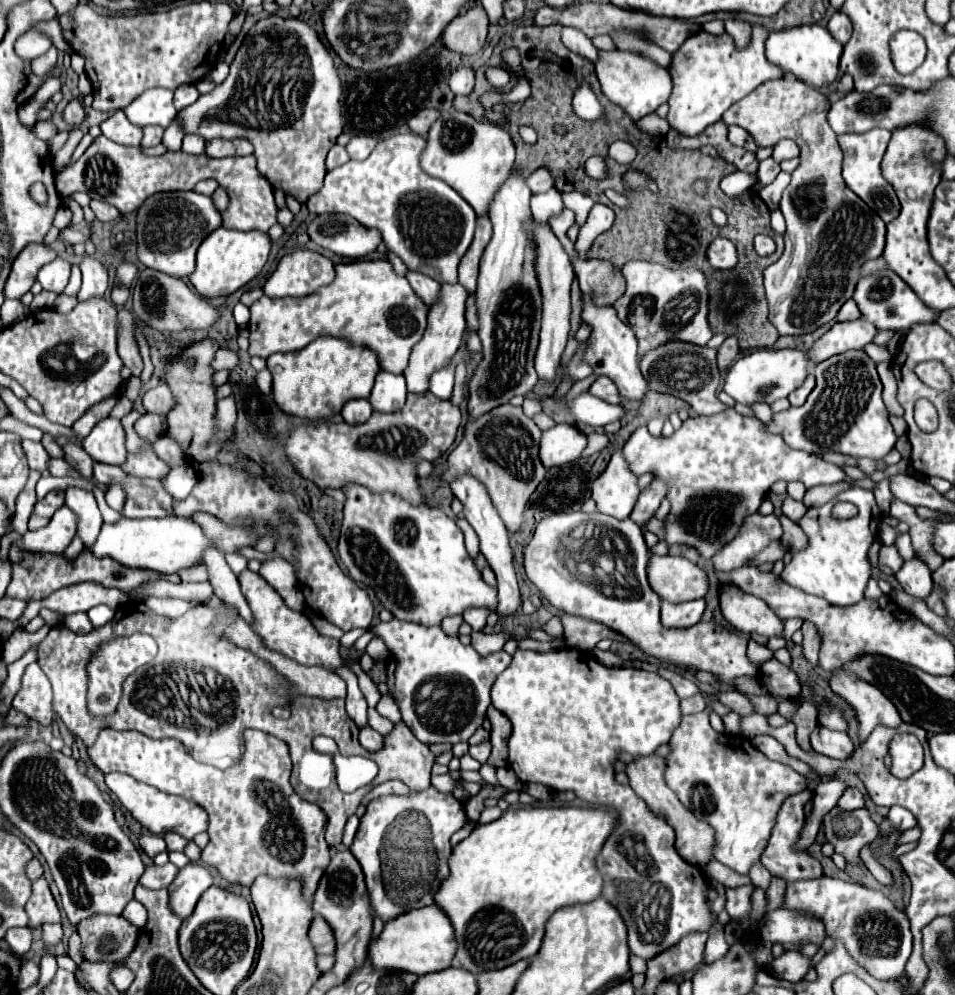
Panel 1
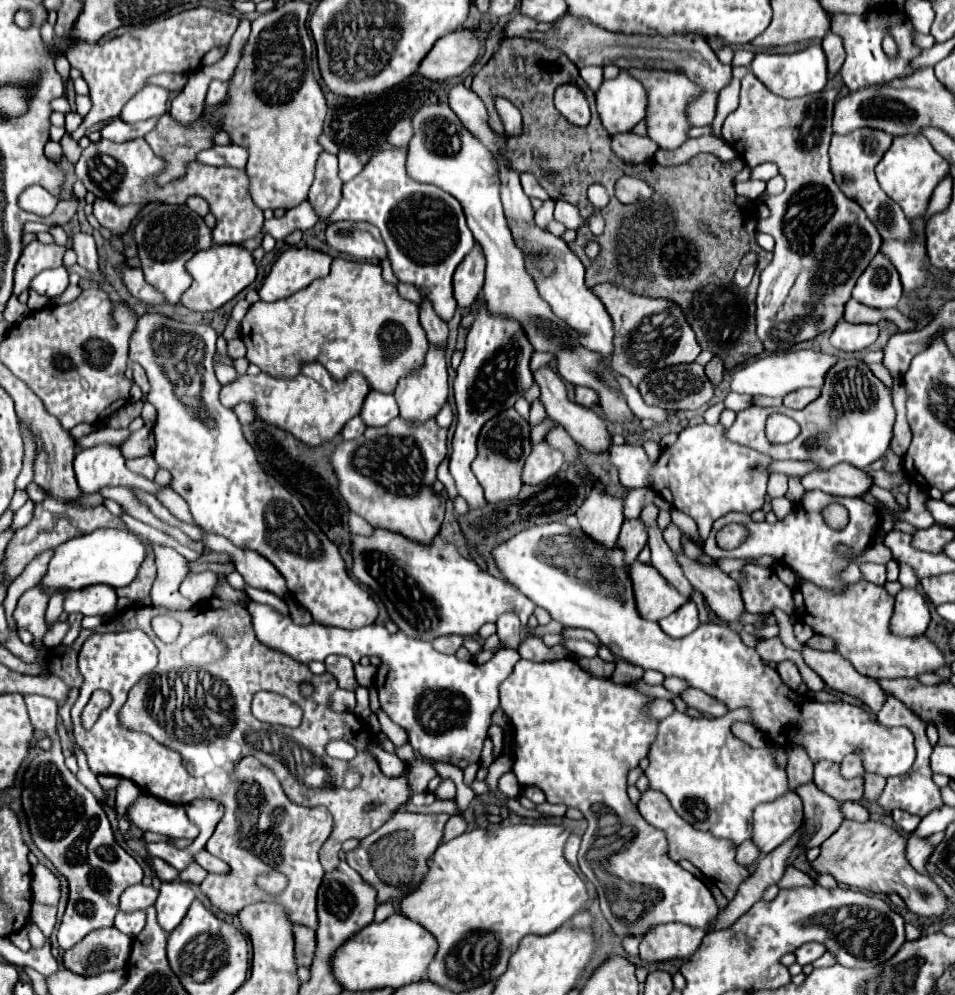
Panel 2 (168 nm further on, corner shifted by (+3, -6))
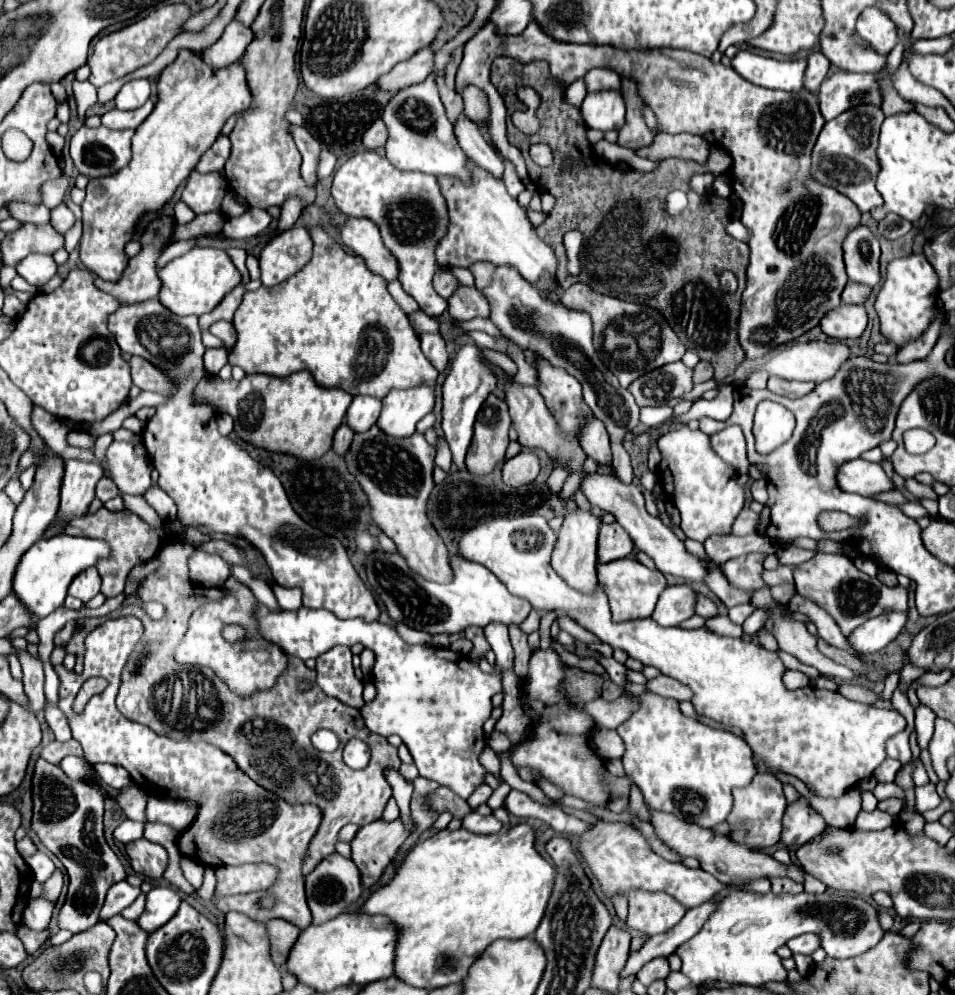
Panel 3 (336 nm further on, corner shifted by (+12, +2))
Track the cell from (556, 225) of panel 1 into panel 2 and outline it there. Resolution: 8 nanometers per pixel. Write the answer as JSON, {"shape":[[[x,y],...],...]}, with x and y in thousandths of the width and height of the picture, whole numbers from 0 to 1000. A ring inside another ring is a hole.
{"shape":[[[573,201],[573,203],[569,203],[569,209],[562,211],[562,215],[560,215],[560,225],[562,225],[564,229],[571,229],[571,231],[573,231],[575,223],[581,221],[579,209],[581,209],[581,203],[579,203],[579,201]]]}

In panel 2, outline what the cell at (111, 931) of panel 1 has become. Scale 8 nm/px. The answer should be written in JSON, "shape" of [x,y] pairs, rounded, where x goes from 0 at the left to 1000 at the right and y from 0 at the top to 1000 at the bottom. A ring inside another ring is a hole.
{"shape":[[[108,933],[93,937],[79,953],[66,959],[68,973],[87,979],[99,981],[112,975],[123,975],[133,969],[137,957],[137,943],[123,933]]]}

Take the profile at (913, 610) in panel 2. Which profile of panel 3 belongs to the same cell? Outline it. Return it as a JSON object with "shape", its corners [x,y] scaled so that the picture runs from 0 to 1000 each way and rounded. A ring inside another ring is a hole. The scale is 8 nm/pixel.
{"shape":[[[930,615],[930,617],[917,619],[905,625],[903,629],[898,629],[892,635],[892,639],[888,639],[888,647],[901,659],[921,655],[928,647],[932,647],[942,637],[949,623],[951,619],[947,615]]]}

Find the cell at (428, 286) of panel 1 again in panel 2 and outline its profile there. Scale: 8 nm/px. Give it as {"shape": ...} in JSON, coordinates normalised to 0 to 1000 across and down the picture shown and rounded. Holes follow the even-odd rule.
{"shape":[[[441,299],[441,306],[439,306],[439,322],[441,322],[441,328],[447,334],[447,342],[451,346],[466,346],[468,344],[468,338],[470,338],[468,324],[458,318],[458,314],[451,308],[451,302]]]}

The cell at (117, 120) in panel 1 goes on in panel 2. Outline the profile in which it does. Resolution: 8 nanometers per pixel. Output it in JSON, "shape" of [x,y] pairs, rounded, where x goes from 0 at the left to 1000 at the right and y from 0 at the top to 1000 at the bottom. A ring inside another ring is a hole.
{"shape":[[[118,119],[112,127],[106,129],[106,137],[116,143],[135,143],[135,141],[152,137],[162,125],[164,125],[164,119],[143,123],[143,125],[131,125],[127,119]]]}

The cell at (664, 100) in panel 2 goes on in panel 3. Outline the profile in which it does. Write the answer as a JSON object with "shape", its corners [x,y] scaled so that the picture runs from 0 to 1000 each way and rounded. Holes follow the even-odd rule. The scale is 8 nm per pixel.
{"shape":[[[651,80],[653,101],[655,101],[655,125],[647,131],[647,147],[668,151],[670,145],[681,145],[685,141],[685,133],[676,127],[672,119],[674,103],[666,96],[666,84],[660,80]]]}

